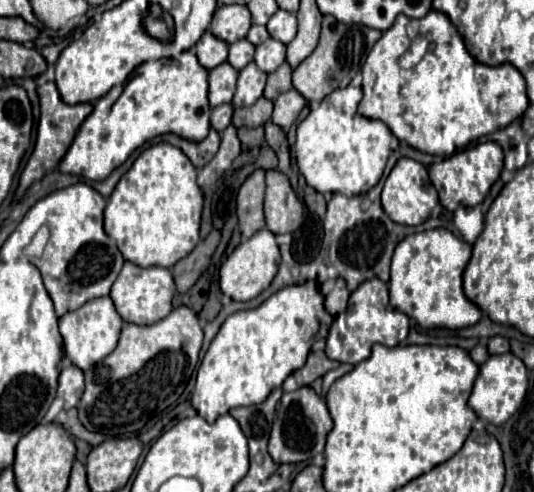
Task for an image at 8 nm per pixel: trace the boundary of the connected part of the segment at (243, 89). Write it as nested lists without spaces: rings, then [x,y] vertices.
[[[250,62],[246,68],[240,70],[238,74],[238,84],[236,84],[236,94],[232,98],[234,108],[246,108],[254,104],[266,86],[266,74],[256,68],[254,62]]]

